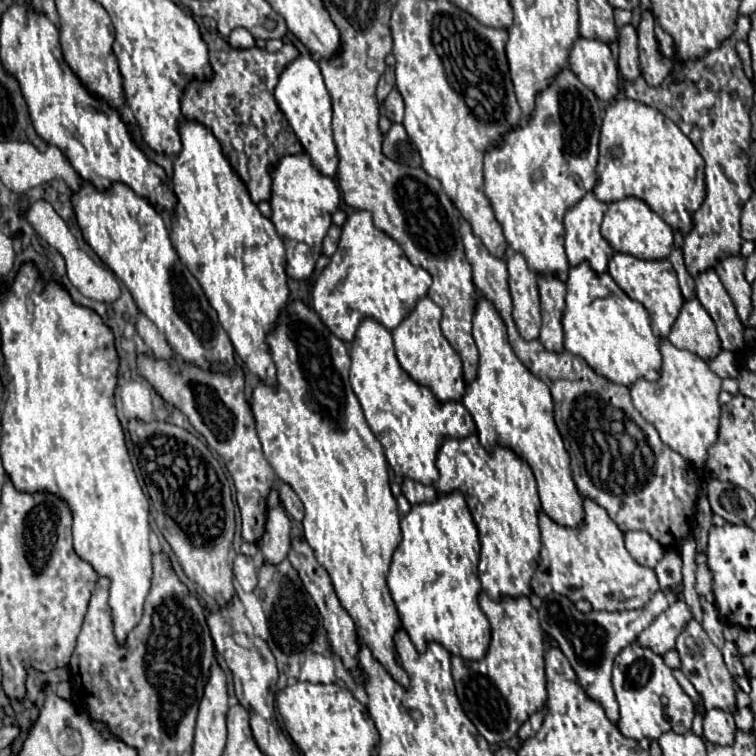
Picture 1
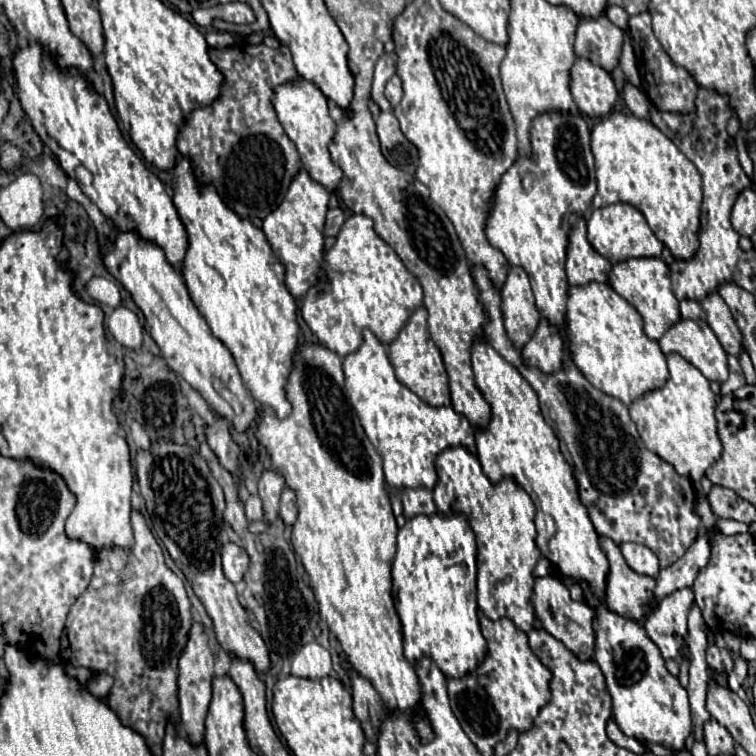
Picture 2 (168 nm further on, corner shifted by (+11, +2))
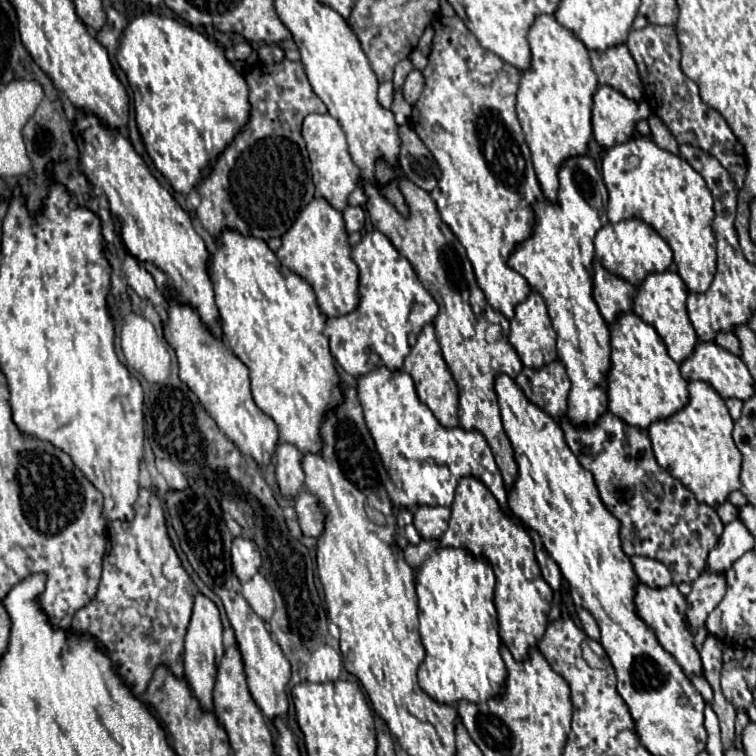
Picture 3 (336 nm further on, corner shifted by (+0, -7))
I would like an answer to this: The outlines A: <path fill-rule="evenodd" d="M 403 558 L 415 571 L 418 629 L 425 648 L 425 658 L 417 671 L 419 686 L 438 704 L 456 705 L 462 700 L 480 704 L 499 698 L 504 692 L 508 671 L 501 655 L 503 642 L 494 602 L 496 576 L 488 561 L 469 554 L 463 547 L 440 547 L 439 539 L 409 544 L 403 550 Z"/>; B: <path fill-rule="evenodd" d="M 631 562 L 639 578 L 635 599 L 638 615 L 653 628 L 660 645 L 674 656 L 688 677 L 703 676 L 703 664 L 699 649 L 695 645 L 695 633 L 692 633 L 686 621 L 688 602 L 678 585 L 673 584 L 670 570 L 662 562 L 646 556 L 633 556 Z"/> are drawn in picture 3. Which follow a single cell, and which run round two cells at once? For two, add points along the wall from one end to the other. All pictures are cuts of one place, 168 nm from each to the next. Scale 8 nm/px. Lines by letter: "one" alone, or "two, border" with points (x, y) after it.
A: one
B: two, border (639, 583), (650, 587), (663, 587), (669, 583), (672, 584)

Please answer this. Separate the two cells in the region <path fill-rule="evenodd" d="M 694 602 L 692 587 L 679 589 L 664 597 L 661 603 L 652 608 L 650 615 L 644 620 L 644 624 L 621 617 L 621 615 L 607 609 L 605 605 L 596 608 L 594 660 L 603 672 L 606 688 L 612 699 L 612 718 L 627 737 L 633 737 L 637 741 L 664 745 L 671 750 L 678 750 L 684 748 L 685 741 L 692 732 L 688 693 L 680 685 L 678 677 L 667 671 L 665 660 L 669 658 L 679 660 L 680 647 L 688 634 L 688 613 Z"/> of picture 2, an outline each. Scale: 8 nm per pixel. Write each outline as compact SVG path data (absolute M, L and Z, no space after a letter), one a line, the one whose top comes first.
M684 587L664 597L644 620L642 627L664 660L679 660L680 647L688 634L688 613L694 602L692 587Z
M605 605L596 608L595 617L595 653L594 660L599 665L606 681L606 688L612 699L612 718L621 732L637 741L664 745L671 750L684 748L688 735L691 734L692 717L688 693L678 680L665 667L665 660L657 645L647 637L647 632L638 621L621 617Z

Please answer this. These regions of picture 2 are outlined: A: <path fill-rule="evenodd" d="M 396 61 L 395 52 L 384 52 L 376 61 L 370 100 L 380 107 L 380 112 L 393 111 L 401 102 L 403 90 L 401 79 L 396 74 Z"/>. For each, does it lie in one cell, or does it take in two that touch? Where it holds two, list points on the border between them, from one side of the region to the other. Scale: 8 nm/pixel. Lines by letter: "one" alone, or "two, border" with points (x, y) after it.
A: two, border (396, 74), (384, 84), (383, 90), (384, 97), (391, 109)

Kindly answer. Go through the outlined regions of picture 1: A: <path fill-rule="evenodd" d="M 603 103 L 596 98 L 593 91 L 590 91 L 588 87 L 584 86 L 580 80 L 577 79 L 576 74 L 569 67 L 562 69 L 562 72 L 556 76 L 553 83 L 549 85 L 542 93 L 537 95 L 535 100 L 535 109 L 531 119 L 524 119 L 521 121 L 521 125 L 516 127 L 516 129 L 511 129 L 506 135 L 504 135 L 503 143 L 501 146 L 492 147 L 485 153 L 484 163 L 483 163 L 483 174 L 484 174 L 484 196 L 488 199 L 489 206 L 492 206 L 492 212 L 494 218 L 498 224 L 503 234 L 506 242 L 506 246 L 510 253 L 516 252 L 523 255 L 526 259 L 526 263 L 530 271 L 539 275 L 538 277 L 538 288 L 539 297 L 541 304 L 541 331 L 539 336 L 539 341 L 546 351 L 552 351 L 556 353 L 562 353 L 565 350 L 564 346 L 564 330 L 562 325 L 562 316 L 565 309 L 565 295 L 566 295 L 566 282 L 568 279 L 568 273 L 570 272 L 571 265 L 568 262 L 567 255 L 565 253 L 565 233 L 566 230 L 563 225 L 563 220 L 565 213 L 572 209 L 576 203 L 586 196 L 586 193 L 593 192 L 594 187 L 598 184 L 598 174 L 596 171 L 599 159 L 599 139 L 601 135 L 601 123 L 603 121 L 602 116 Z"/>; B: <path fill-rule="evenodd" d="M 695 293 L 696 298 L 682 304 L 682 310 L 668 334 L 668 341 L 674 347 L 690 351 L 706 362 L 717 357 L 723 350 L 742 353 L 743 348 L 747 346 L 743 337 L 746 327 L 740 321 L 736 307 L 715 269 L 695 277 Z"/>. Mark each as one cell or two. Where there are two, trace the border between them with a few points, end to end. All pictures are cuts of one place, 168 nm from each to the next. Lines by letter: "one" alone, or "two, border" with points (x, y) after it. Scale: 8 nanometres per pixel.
A: two, border (539, 275), (551, 274), (564, 284)
B: two, border (697, 297), (697, 300), (713, 321), (723, 349)

